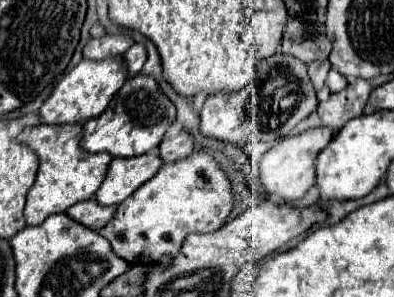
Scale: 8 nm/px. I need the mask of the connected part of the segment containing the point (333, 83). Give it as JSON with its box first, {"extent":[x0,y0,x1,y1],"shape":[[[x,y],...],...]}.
{"extent":[326,68,348,94],"shape":[[[332,68],[332,70],[328,72],[326,86],[330,88],[330,92],[332,92],[332,94],[336,94],[338,90],[344,90],[344,88],[346,88],[346,84],[348,84],[348,82],[346,82],[346,78],[344,78],[342,74],[338,74],[338,70],[334,70],[334,68]]]}

